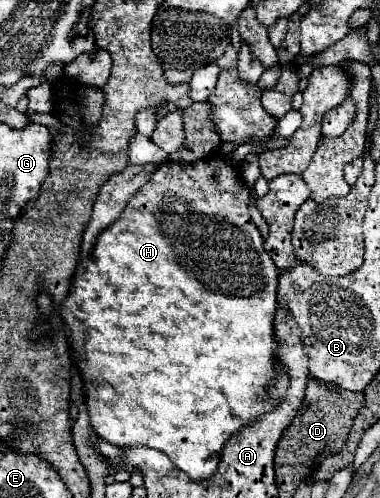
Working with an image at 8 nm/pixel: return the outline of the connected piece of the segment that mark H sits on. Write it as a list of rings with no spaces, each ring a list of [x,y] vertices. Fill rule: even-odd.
[[[214,154],[194,164],[178,164],[178,162],[164,162],[160,168],[150,176],[150,180],[132,196],[128,206],[124,208],[120,220],[112,224],[106,234],[100,234],[96,246],[92,250],[92,258],[88,262],[80,262],[76,274],[72,278],[72,290],[62,302],[62,318],[64,324],[70,328],[68,342],[72,348],[72,356],[76,366],[82,370],[86,378],[86,402],[90,410],[90,422],[106,442],[114,446],[148,446],[154,450],[164,452],[180,470],[184,470],[194,482],[208,480],[216,474],[220,454],[226,442],[236,436],[244,426],[256,422],[258,416],[268,414],[280,406],[286,398],[286,390],[290,386],[290,376],[282,360],[278,358],[280,342],[274,334],[274,316],[276,316],[276,290],[278,290],[278,270],[262,246],[262,236],[256,224],[250,220],[248,214],[248,198],[250,190],[244,184],[238,168],[240,164],[234,162],[226,154]],[[174,202],[186,202],[188,212],[180,214],[174,210]]]

